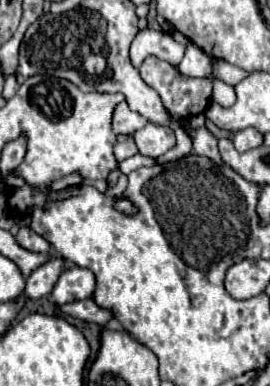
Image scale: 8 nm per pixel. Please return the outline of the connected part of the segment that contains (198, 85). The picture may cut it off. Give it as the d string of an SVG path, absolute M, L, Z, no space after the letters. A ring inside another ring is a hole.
M147 57L143 61L143 65L139 67L139 75L141 79L153 87L159 97L163 99L163 105L173 113L173 115L179 115L179 117L195 117L199 113L203 113L211 101L211 81L207 79L193 79L193 77L181 77L179 71L169 65L167 61L161 61L157 57Z

